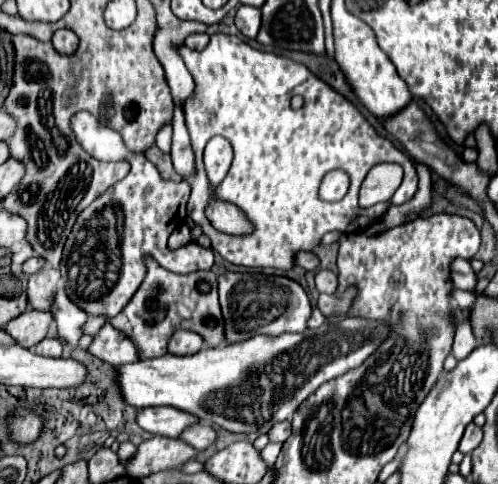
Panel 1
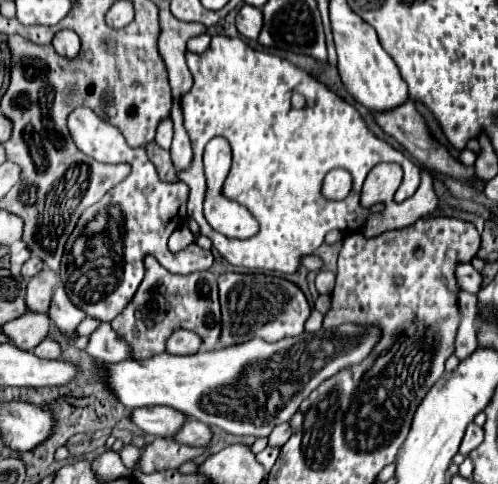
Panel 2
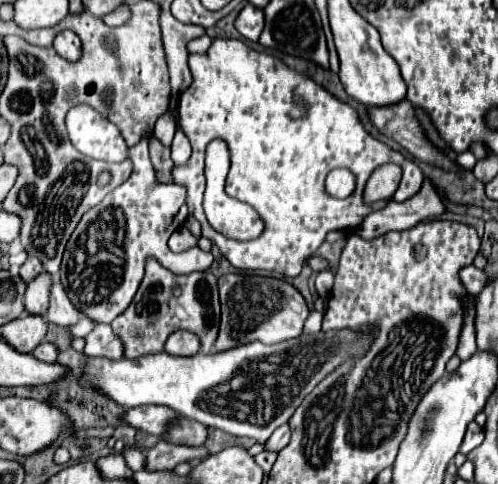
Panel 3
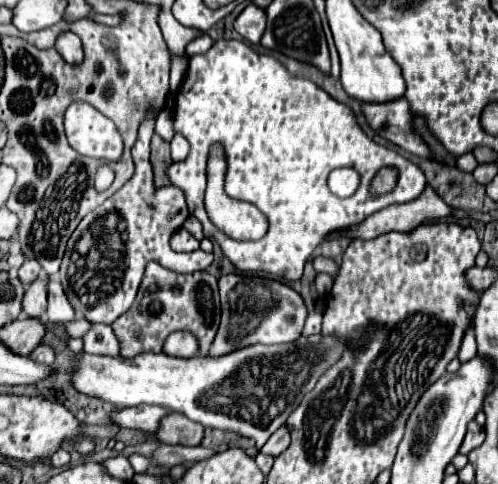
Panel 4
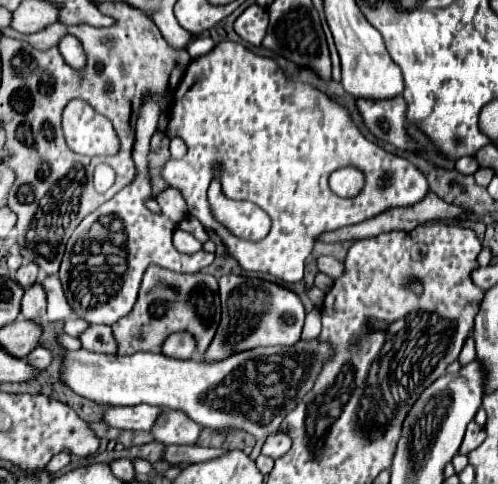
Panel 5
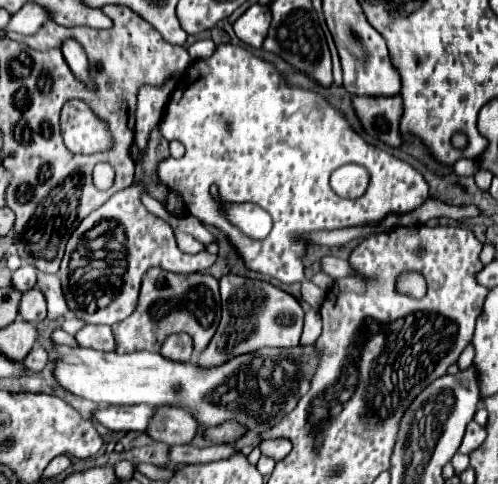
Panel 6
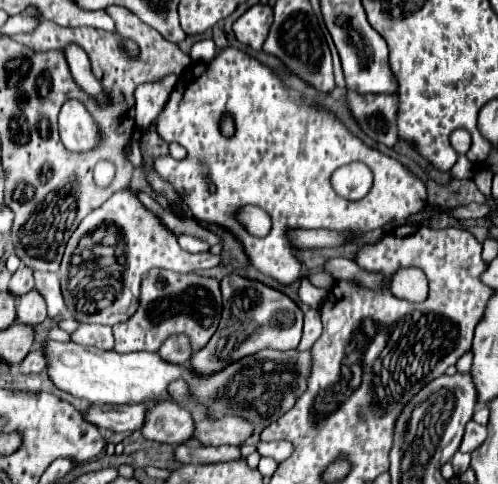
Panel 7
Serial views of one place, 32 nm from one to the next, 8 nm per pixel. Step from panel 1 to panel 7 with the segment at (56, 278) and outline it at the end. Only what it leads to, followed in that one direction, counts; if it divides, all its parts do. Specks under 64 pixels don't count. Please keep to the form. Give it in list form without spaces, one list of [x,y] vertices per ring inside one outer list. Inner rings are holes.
[[[30,290],[28,294],[24,294],[16,306],[16,314],[18,314],[18,320],[22,324],[40,324],[46,320],[46,304],[44,304],[44,298],[38,290]]]

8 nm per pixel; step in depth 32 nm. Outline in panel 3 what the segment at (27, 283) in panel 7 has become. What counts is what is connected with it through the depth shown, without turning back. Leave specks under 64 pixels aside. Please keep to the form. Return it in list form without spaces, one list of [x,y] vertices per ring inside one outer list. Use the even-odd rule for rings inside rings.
[[[28,258],[28,260],[24,262],[24,266],[20,268],[20,276],[22,276],[24,282],[30,282],[30,280],[36,278],[40,272],[42,272],[42,264],[40,264],[36,258]]]

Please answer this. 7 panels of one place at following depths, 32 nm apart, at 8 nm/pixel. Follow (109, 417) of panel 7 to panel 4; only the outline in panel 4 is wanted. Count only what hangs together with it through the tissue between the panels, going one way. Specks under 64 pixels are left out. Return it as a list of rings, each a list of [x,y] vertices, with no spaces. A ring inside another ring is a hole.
[[[136,406],[136,408],[124,408],[112,414],[112,420],[116,426],[124,426],[124,428],[134,428],[134,430],[142,430],[148,434],[156,434],[160,428],[162,418],[166,418],[170,412],[168,408],[160,408],[160,406]]]

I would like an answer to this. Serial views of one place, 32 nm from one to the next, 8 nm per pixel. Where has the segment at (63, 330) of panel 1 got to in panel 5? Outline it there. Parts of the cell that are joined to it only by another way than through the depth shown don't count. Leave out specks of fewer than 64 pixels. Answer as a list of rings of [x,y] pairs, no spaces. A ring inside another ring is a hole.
[[[48,276],[44,278],[44,290],[46,290],[46,296],[48,296],[48,320],[50,322],[58,322],[58,320],[68,320],[72,318],[72,308],[64,296],[64,290],[62,290],[62,284],[56,276]]]

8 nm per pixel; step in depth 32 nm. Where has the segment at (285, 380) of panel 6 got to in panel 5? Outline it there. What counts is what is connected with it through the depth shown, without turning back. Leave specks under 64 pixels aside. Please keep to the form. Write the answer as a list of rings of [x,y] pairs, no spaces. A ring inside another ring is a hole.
[[[300,338],[292,346],[258,346],[218,362],[176,360],[154,352],[112,356],[80,348],[76,352],[66,350],[62,378],[68,388],[90,400],[110,406],[152,404],[180,410],[204,428],[248,432],[262,446],[306,392],[312,390],[320,370],[332,356],[334,348],[320,338]]]

